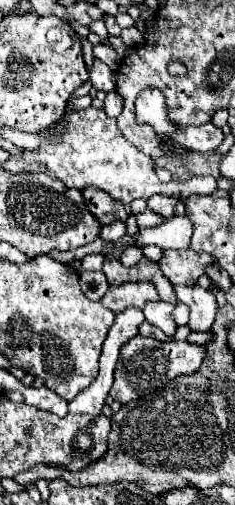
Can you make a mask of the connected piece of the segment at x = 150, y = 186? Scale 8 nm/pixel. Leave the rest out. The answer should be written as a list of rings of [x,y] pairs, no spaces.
[[[85,108],[77,112],[69,112],[67,116],[67,132],[61,136],[59,142],[49,144],[49,138],[45,136],[41,148],[37,152],[23,152],[25,160],[45,162],[49,170],[69,188],[83,190],[87,186],[105,190],[113,200],[121,204],[129,204],[135,198],[151,198],[153,194],[165,194],[175,196],[179,200],[187,200],[191,196],[205,196],[213,194],[217,190],[217,180],[213,176],[193,176],[187,182],[167,182],[163,184],[157,174],[153,160],[139,152],[131,142],[125,140],[125,136],[117,130],[117,122],[103,114],[103,110]]]

